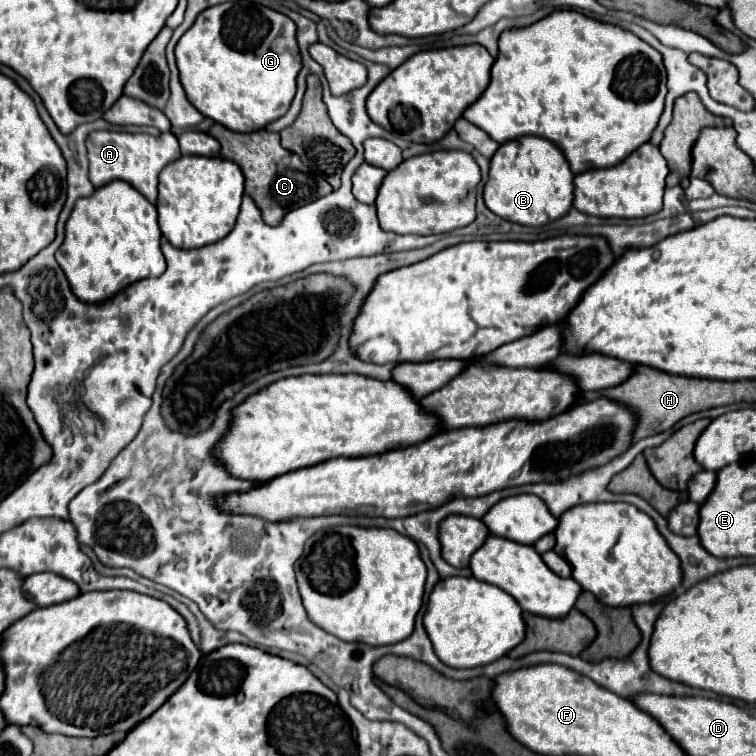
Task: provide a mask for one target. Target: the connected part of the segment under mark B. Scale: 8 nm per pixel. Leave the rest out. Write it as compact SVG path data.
M523 135L501 143L495 157L491 157L483 197L487 209L507 221L519 225L545 225L571 209L573 173L557 145L535 135Z

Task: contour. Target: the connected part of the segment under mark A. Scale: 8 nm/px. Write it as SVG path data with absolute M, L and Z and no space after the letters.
M93 131L85 143L87 143L87 153L89 153L89 181L95 187L105 185L107 181L121 179L133 185L151 203L155 203L157 199L159 171L181 155L177 137L173 133L161 133L159 137L153 137L153 135L143 135L143 133Z

